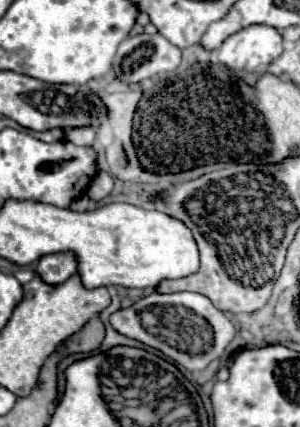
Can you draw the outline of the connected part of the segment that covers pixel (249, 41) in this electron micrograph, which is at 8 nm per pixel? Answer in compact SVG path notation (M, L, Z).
M253 25L225 39L219 49L219 63L231 71L259 71L281 55L281 35L273 27Z

